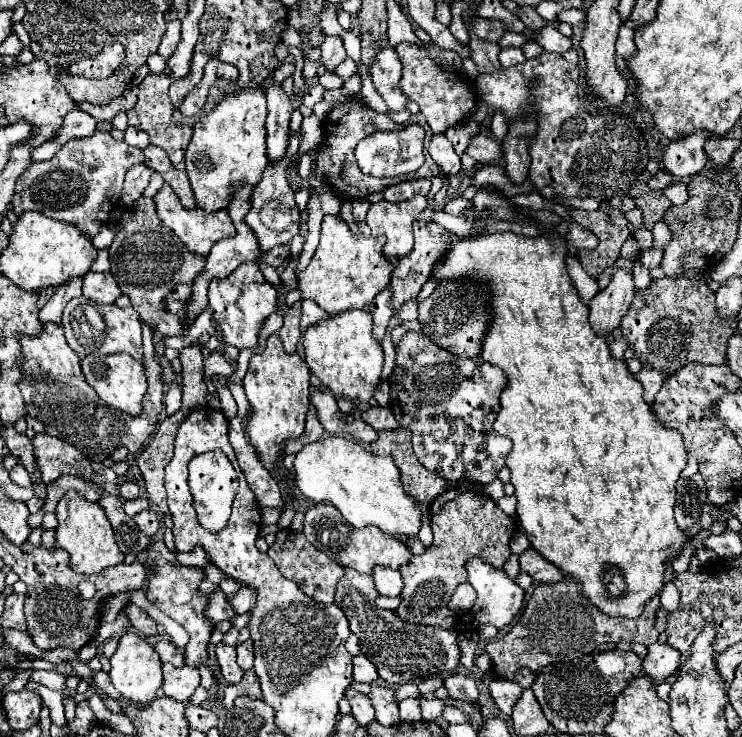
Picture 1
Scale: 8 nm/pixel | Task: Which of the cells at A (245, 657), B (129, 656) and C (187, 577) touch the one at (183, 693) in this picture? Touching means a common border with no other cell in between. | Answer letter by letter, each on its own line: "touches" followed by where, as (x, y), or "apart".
A: apart
B: touches (162, 675)
C: touches (191, 665)

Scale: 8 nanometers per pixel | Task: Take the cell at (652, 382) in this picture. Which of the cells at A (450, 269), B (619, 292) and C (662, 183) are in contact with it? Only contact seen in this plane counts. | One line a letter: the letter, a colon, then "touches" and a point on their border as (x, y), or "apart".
A: touches (643, 390)
B: apart
C: apart

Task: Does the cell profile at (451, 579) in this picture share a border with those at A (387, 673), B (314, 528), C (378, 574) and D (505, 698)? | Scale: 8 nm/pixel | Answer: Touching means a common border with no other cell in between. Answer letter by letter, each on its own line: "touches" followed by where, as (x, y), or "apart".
A: touches (422, 624)
B: touches (406, 563)
C: touches (403, 582)
D: apart

